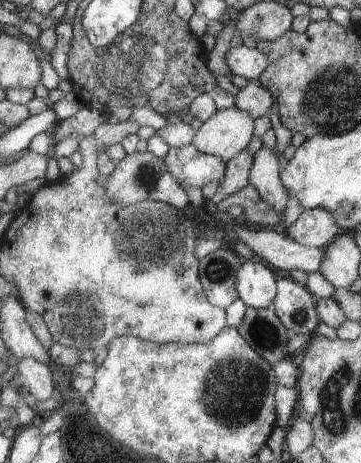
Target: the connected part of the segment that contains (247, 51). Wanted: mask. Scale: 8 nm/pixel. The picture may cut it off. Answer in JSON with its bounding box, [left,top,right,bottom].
[225,45,270,81]

